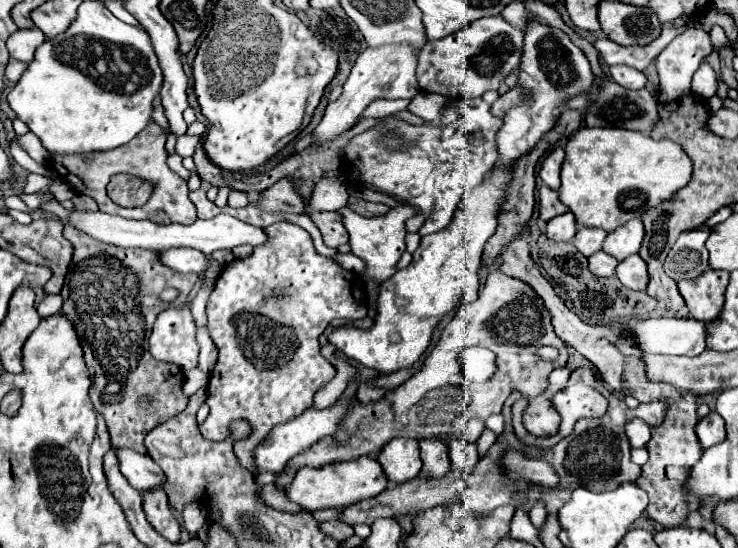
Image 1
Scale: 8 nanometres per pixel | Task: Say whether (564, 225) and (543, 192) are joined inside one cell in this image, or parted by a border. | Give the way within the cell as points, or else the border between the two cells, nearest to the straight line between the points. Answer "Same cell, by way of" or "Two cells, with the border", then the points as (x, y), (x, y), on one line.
Two cells, with the border (543, 224), (545, 222), (548, 222), (549, 220), (552, 220), (554, 217), (569, 212)

